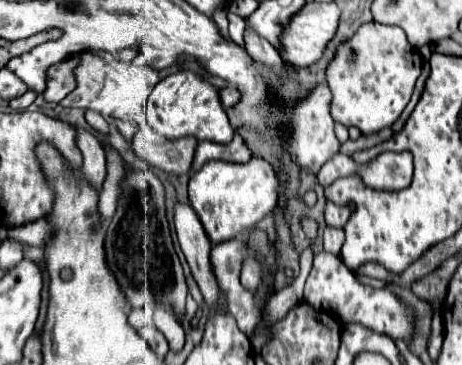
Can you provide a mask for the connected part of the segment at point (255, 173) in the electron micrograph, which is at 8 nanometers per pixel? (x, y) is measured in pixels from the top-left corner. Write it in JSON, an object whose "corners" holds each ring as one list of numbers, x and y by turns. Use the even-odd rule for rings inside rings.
{"corners":[[253,158,247,164,233,164,211,160,189,180,189,200,197,212,205,232,213,244,227,242,237,234,249,230,259,220,269,216,277,208,279,178,275,168,263,160]]}

